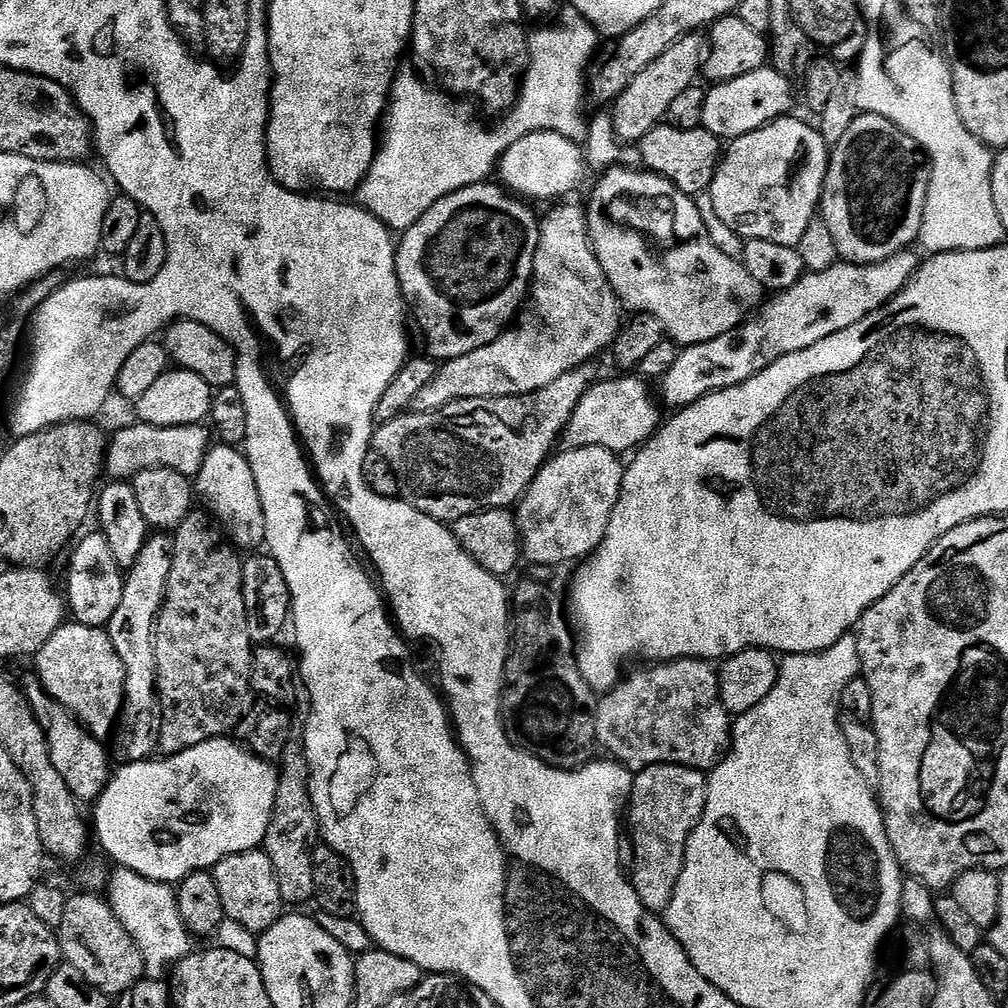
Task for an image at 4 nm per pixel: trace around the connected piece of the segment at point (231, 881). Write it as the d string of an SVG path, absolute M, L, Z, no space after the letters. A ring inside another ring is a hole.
M262 850L239 852L228 856L216 864L214 875L218 882L218 895L222 897L225 917L238 922L246 930L263 934L285 915L286 905L282 898L282 890L278 886L278 878L274 874L274 866Z

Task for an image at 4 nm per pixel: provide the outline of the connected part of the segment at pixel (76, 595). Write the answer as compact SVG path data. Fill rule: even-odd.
M92 530L89 536L83 536L75 541L71 549L72 557L68 560L66 608L75 623L107 629L110 618L114 618L118 606L122 606L126 572L118 566L118 562L114 562L114 554L110 554L110 545L98 530Z

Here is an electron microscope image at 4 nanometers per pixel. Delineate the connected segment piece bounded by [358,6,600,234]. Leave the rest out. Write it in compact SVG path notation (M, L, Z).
M565 8L557 15L558 24L529 33L528 68L517 100L492 128L463 120L443 91L427 88L418 77L399 77L400 108L396 102L389 103L376 157L358 189L363 211L375 214L393 233L403 234L434 202L471 184L487 181L491 177L488 175L497 169L500 157L526 134L552 132L577 142L585 137L588 122L582 104L584 96L586 100L586 77L600 36L576 8Z

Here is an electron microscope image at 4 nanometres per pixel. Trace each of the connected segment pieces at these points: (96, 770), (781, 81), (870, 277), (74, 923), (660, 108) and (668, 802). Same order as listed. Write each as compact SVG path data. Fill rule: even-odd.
M32 678L28 685L23 685L22 691L46 734L46 742L50 750L50 762L54 762L54 770L58 770L62 782L66 782L66 786L70 786L70 794L74 794L77 801L95 802L102 794L105 786L108 785L110 775L108 752L104 749L105 745L76 719L69 708L62 707L40 685L39 679Z
M771 66L742 74L742 78L734 78L730 82L712 84L704 96L704 109L700 112L699 123L721 141L731 142L762 126L773 124L780 117L787 117L793 111L792 88L789 80Z
M905 250L877 264L837 262L821 272L808 272L790 290L775 293L768 305L765 303L743 324L721 332L718 338L687 345L678 362L659 381L663 403L668 403L672 410L688 408L711 392L721 392L754 378L754 374L766 370L766 366L786 354L806 350L814 342L822 342L822 338L830 338L830 334L862 322L862 318L894 299L912 281L922 263L921 257L914 253Z
M85 891L81 896L69 895L66 902L66 915L63 916L62 926L58 930L61 957L70 966L82 970L82 974L86 974L86 982L98 986L98 990L105 992L109 998L116 998L123 992L124 995L131 993L132 987L145 975L146 961L140 955L138 946L130 938L126 926L122 926L122 922L118 922L118 918L109 906L107 899L103 895Z
M700 34L683 36L674 46L667 48L656 62L650 62L642 74L635 76L626 90L611 105L610 113L616 137L625 145L632 146L665 119L672 103L701 75L706 55L706 40Z
M659 764L635 773L632 795L626 800L626 836L632 841L634 850L630 882L642 906L651 912L667 913L670 898L674 898L674 886L678 886L682 874L688 839L706 810L707 797L708 777L696 768Z

